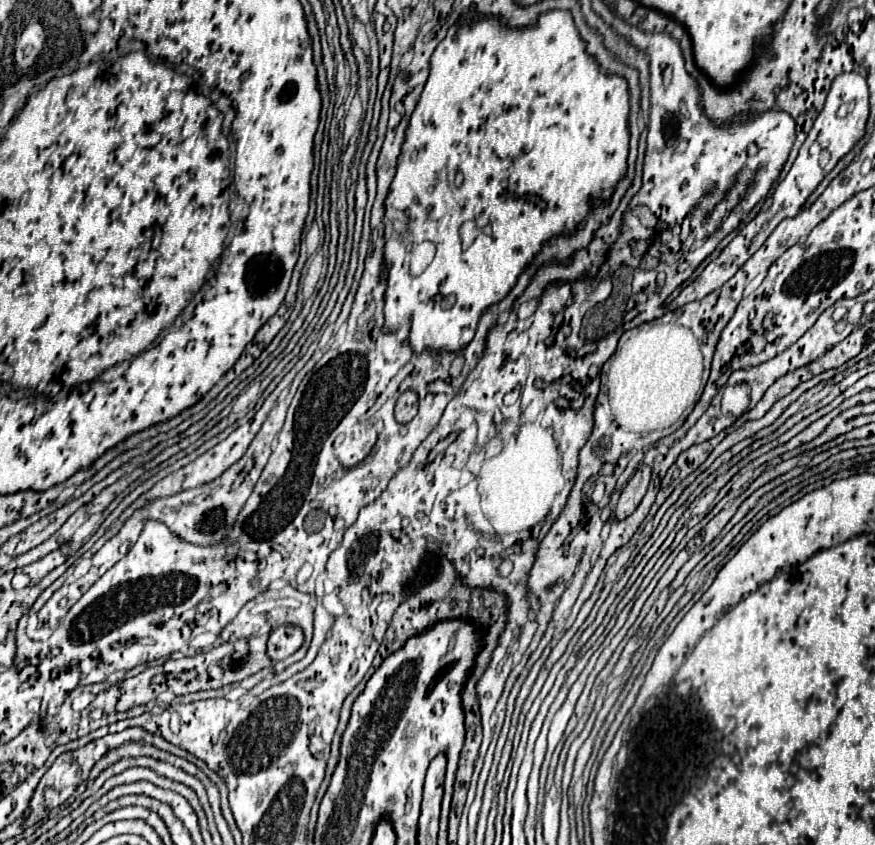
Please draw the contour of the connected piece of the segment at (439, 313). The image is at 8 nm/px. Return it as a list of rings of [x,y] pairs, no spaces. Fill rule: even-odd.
[[[548,12],[538,18],[536,28],[524,28],[524,30],[512,30],[500,26],[496,18],[480,18],[472,20],[472,16],[466,16],[462,24],[450,28],[448,36],[438,44],[438,48],[432,54],[430,60],[430,76],[426,82],[426,88],[420,96],[420,104],[416,106],[416,112],[410,118],[408,126],[408,140],[404,142],[404,152],[400,154],[400,164],[394,176],[394,182],[390,186],[390,194],[386,198],[386,246],[384,246],[384,258],[392,264],[390,276],[388,276],[388,290],[386,290],[386,330],[396,330],[398,324],[404,320],[404,316],[410,318],[410,346],[414,352],[422,352],[424,348],[438,352],[438,350],[450,350],[458,352],[468,344],[476,332],[476,324],[480,318],[480,312],[488,308],[488,304],[494,304],[496,300],[502,300],[508,294],[508,288],[516,282],[516,276],[524,270],[524,266],[536,256],[540,250],[540,244],[548,238],[572,232],[588,214],[588,196],[602,196],[610,198],[614,184],[620,180],[620,176],[626,170],[626,156],[628,156],[628,86],[624,78],[618,76],[604,76],[598,70],[598,64],[594,58],[586,54],[586,44],[580,40],[578,30],[574,26],[570,12]],[[468,220],[474,220],[478,228],[492,226],[492,236],[476,238],[470,248],[462,248],[460,242],[460,226]],[[430,240],[436,244],[436,256],[430,262],[430,266],[420,274],[410,274],[410,252],[412,246],[418,242]]]

